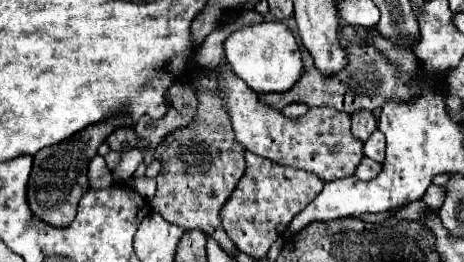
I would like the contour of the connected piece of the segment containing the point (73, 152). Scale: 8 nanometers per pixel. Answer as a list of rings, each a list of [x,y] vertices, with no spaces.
[[[110,118],[108,122],[100,122],[100,124],[84,128],[72,138],[60,142],[60,146],[50,146],[48,150],[40,150],[40,154],[34,156],[34,166],[30,172],[28,194],[26,194],[32,214],[44,220],[44,224],[50,224],[56,228],[66,228],[68,224],[72,224],[78,202],[88,192],[86,174],[88,174],[90,160],[96,156],[98,146],[106,140],[106,136],[112,130],[120,126],[128,126],[128,124],[130,124],[130,118]]]

